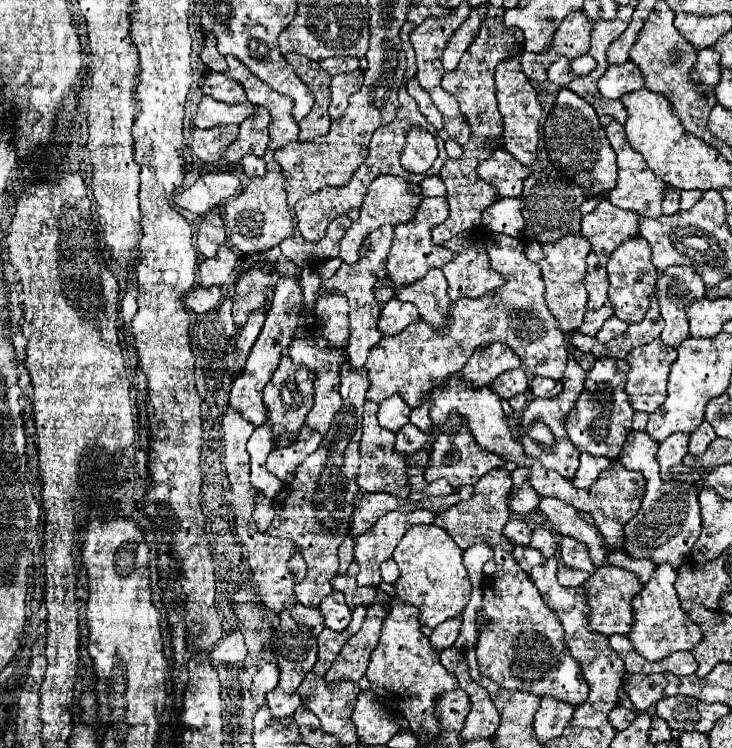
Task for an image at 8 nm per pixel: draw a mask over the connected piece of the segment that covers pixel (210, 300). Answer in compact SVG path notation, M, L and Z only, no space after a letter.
M195 287L185 295L185 305L197 315L201 315L201 313L209 313L217 309L221 303L221 297L223 297L221 287L209 287L209 289Z

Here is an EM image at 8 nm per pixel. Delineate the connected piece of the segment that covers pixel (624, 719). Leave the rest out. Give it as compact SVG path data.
M615 705L613 707L613 711L609 713L609 721L611 721L611 725L617 729L617 731L623 731L633 719L635 719L635 711L631 711L631 709L627 709L627 707L623 707L623 705Z

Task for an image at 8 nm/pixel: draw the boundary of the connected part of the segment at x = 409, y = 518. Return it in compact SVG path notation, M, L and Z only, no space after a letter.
M389 511L385 513L381 519L377 519L377 523L367 529L363 535L359 535L355 539L355 559L359 563L359 575L357 575L357 581L359 585L379 585L381 583L381 573L379 573L379 565L381 561L389 559L395 545L401 541L403 533L407 533L407 529L411 529L413 525L417 523L433 523L433 513L429 511L409 511L409 513L403 513L403 511Z

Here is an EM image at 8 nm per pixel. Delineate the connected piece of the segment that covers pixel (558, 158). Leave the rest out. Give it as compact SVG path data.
M563 87L557 93L557 99L547 115L545 123L545 149L551 153L553 165L571 181L577 185L583 185L589 197L607 193L615 187L617 181L617 161L615 151L611 149L605 129L597 121L595 109L581 99L571 89Z

